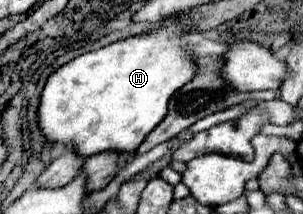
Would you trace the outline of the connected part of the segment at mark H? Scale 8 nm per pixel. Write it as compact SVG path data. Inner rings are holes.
M171 24L161 28L155 34L133 36L119 40L95 52L77 56L75 60L57 68L45 82L45 88L39 96L37 108L37 126L49 144L73 146L79 158L87 158L101 152L117 154L135 154L145 136L163 120L167 112L167 102L175 90L187 84L193 78L195 62L191 52L181 42L183 26Z

